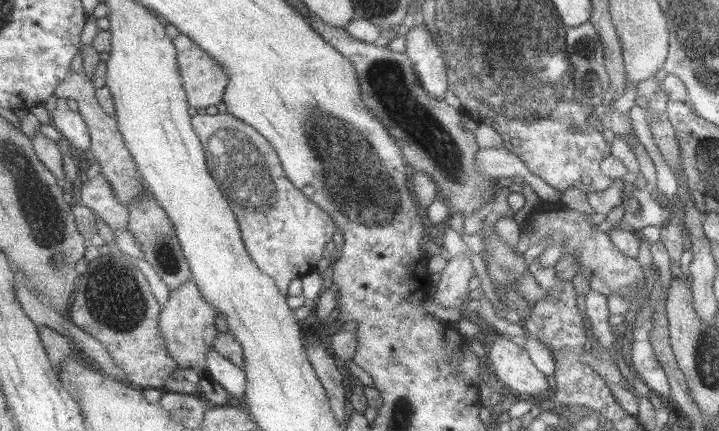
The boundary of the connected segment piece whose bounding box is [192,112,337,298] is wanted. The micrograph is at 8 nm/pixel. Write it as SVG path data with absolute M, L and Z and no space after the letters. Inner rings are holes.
M230 112L197 114L192 118L192 123L207 151L209 170L228 196L233 212L236 212L240 221L243 240L249 254L260 270L275 280L277 287L287 298L289 284L296 278L300 279L312 273L319 260L325 256L325 248L327 249L327 244L329 245L335 236L335 221L289 180L276 148L253 125L239 120Z

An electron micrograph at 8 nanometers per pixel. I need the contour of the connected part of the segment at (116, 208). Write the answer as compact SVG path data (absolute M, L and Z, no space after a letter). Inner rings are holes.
M102 171L83 184L80 196L83 206L88 206L91 210L94 210L112 231L128 228L130 207L117 200L112 184L102 175Z

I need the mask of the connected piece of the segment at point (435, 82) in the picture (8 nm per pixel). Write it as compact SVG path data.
M424 23L411 28L406 35L406 53L413 61L424 89L437 100L445 100L448 83L448 64L433 34Z

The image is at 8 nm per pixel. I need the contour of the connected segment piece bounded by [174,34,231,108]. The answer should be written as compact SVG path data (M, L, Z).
M179 34L174 42L190 106L209 108L224 102L229 73L191 37Z

